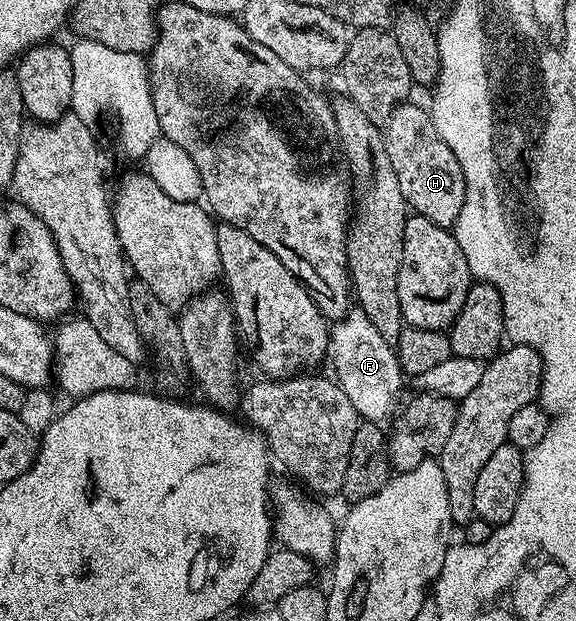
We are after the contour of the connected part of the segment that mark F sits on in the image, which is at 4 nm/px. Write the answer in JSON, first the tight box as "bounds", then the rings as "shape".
{"bounds":[328,308,404,423],"shape":[[[352,308],[345,317],[337,319],[331,327],[328,356],[334,366],[334,376],[363,421],[383,423],[395,413],[398,394],[404,381],[402,366],[399,364],[395,347],[381,336],[362,310]]]}

